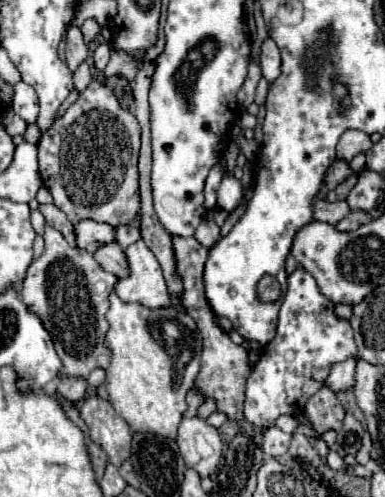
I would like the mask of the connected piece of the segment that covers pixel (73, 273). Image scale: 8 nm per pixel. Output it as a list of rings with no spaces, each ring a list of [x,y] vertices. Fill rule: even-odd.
[[[45,227],[43,239],[45,253],[29,265],[21,285],[21,297],[25,305],[45,321],[45,329],[49,329],[63,361],[61,375],[89,377],[93,367],[107,369],[111,363],[111,351],[105,345],[105,333],[109,329],[105,313],[109,309],[109,295],[119,279],[117,275],[107,273],[85,249],[69,247],[53,227]]]

